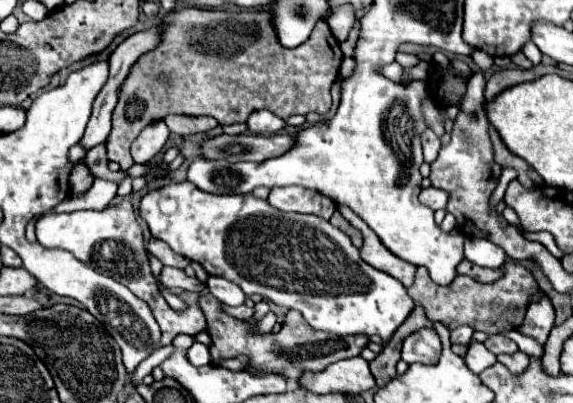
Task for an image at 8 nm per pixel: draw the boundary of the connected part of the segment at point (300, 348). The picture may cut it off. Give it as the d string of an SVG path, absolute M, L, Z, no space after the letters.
M210 293L200 295L198 305L206 317L206 329L212 339L210 357L212 357L212 363L216 363L216 365L220 365L220 361L224 361L224 359L234 359L234 357L246 355L248 357L246 371L250 371L250 365L252 365L252 373L276 373L276 375L282 375L284 379L300 381L300 377L306 371L314 371L314 373L324 371L330 363L336 363L336 361L348 359L348 357L356 357L362 351L360 339L356 335L332 337L332 333L316 333L296 311L288 311L278 333L256 333L252 327L270 311L266 301L256 303L256 307L254 307L256 311L248 321L226 315L220 309L220 301Z

